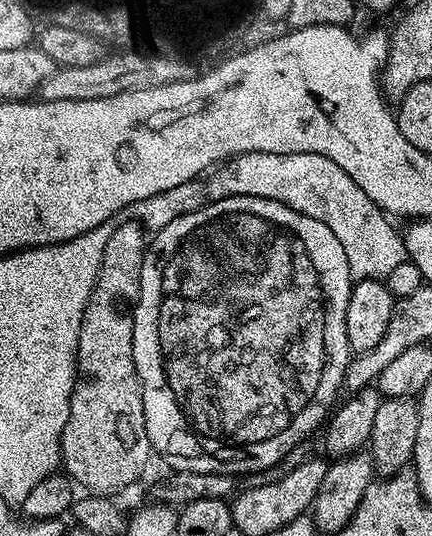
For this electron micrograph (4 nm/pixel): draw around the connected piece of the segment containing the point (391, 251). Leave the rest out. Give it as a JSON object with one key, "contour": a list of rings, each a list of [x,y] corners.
{"contour":[[[240,153],[218,164],[204,179],[159,191],[159,195],[151,199],[130,205],[127,213],[146,230],[156,231],[224,197],[267,199],[283,203],[291,211],[311,219],[319,219],[319,223],[331,227],[335,239],[343,243],[343,255],[347,255],[349,275],[354,282],[389,279],[401,264],[406,264],[405,238],[399,229],[397,233],[385,210],[365,194],[339,163],[331,163],[331,159],[314,153]]]}

